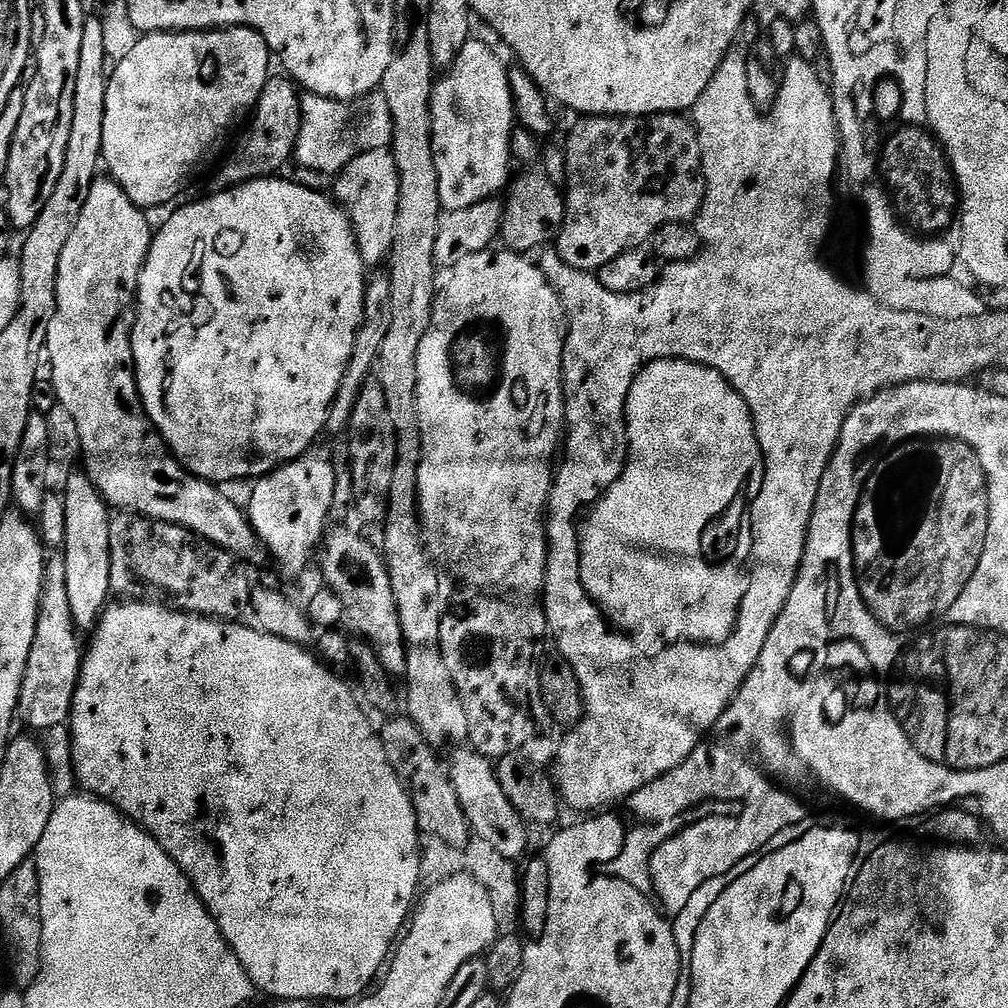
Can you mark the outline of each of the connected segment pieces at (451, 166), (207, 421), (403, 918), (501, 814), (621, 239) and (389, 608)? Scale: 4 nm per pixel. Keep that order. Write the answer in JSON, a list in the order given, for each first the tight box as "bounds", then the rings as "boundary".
[{"bounds":[432,39,517,213],"boundary":[[[468,39],[456,61],[441,75],[444,77],[432,86],[432,153],[438,170],[438,198],[445,213],[503,193],[510,178],[508,163],[514,160],[510,136],[517,118],[508,68],[490,45],[476,39]]]},{"bounds":[130,75,366,482],"boundary":[[[273,75],[269,79],[268,85],[262,90],[260,101],[254,105],[248,129],[241,134],[236,149],[229,154],[228,161],[221,166],[220,173],[216,176],[217,186],[228,189],[178,209],[161,228],[155,229],[148,257],[140,272],[140,284],[136,288],[134,301],[134,319],[130,324],[136,385],[153,428],[160,433],[160,438],[168,445],[169,452],[188,471],[213,482],[244,480],[247,476],[259,478],[271,472],[281,462],[295,459],[309,449],[307,447],[315,440],[316,435],[320,431],[325,431],[328,411],[331,410],[334,398],[338,394],[344,369],[347,368],[354,350],[356,331],[359,330],[364,317],[366,265],[352,223],[348,221],[344,209],[325,193],[295,185],[294,182],[283,178],[256,180],[259,176],[270,175],[271,172],[279,173],[293,159],[296,151],[296,139],[301,123],[302,92],[291,79],[280,76]]]},{"bounds":[70,598,422,1001],"boundary":[[[124,598],[120,604],[109,603],[104,611],[100,613],[100,618],[96,622],[95,628],[91,629],[92,641],[88,644],[88,650],[83,653],[80,662],[80,678],[77,682],[76,693],[73,694],[72,710],[70,717],[70,731],[72,733],[72,743],[70,751],[72,754],[72,770],[76,773],[77,785],[85,793],[91,794],[99,799],[105,800],[107,804],[113,804],[117,812],[123,812],[129,820],[140,825],[144,831],[160,843],[174,858],[174,862],[183,872],[188,875],[188,880],[200,895],[200,901],[206,906],[208,913],[214,918],[218,930],[224,935],[226,942],[234,950],[234,954],[240,959],[240,964],[248,977],[252,979],[263,995],[269,998],[282,1000],[349,1000],[355,1001],[363,997],[369,991],[372,979],[385,967],[402,929],[410,919],[410,913],[414,908],[414,901],[417,899],[418,891],[416,887],[422,879],[421,871],[421,831],[416,821],[416,811],[412,805],[412,798],[409,796],[404,784],[394,774],[394,766],[386,758],[386,750],[382,746],[377,729],[372,727],[367,721],[366,714],[359,708],[355,700],[355,691],[348,689],[329,665],[321,662],[307,647],[299,644],[291,644],[282,638],[272,636],[269,632],[260,631],[259,627],[251,626],[247,628],[241,622],[229,622],[217,620],[211,616],[197,616],[194,612],[181,612],[169,605],[159,602],[145,602],[140,598]]]},{"bounds":[446,746,529,861],"boundary":[[[464,746],[451,749],[452,757],[447,757],[446,767],[454,794],[458,794],[458,802],[462,802],[462,814],[466,814],[468,825],[476,838],[487,841],[508,860],[519,861],[519,856],[528,848],[529,825],[520,812],[514,810],[514,802],[510,802],[502,791],[493,761],[471,746],[460,747]]]},{"bounds":[554,112,705,273],"boundary":[[[659,112],[653,116],[584,116],[568,132],[568,141],[562,144],[565,154],[566,191],[564,198],[564,224],[554,241],[555,251],[570,266],[574,266],[583,272],[595,273],[606,262],[610,262],[618,254],[622,254],[627,248],[635,248],[651,241],[653,233],[664,223],[676,221],[688,222],[699,212],[704,202],[705,182],[700,168],[702,161],[702,149],[700,140],[696,136],[696,130],[691,119],[674,112]]]},{"bounds":[318,527,406,678],"boundary":[[[329,527],[324,533],[324,539],[322,541],[322,547],[318,552],[318,560],[320,556],[320,572],[324,575],[323,583],[332,590],[334,595],[337,595],[341,600],[341,604],[344,607],[344,616],[349,620],[352,619],[352,624],[361,632],[363,639],[367,643],[372,645],[374,654],[378,654],[378,662],[382,662],[382,666],[388,671],[389,676],[393,678],[403,677],[404,671],[406,670],[406,646],[404,645],[404,639],[402,638],[402,622],[398,622],[398,602],[394,602],[394,590],[390,586],[390,574],[388,573],[388,567],[384,564],[384,557],[379,551],[376,552],[359,536],[356,532],[351,532],[348,528],[332,528]]]}]

